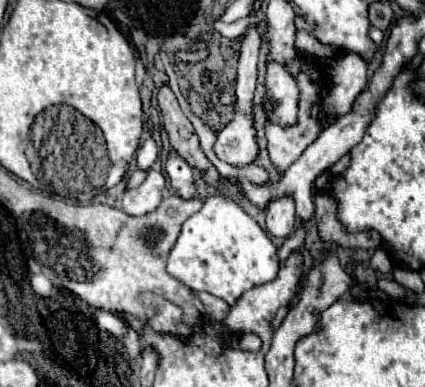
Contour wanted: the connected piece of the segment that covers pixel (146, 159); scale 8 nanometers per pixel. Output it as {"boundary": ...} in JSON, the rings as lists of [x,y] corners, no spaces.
{"boundary":[[[149,138],[149,140],[139,148],[137,168],[139,168],[139,170],[149,170],[155,160],[157,160],[157,146],[155,146],[153,138]]]}

